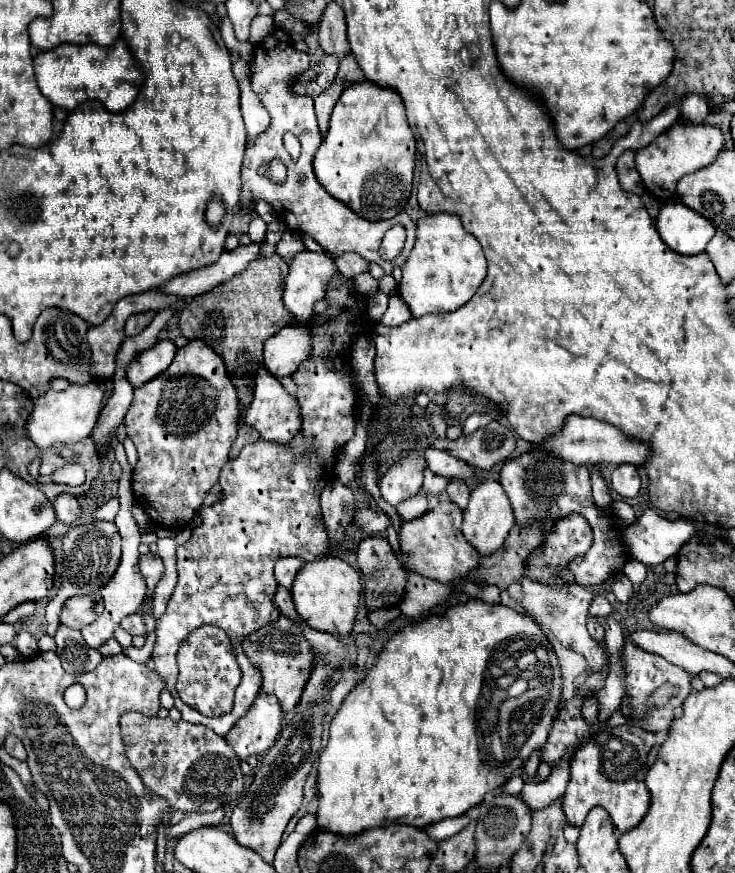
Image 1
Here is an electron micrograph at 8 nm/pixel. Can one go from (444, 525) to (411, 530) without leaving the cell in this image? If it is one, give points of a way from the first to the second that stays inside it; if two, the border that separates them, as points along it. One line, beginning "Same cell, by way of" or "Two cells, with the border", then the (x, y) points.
Same cell, by way of (436, 530)

